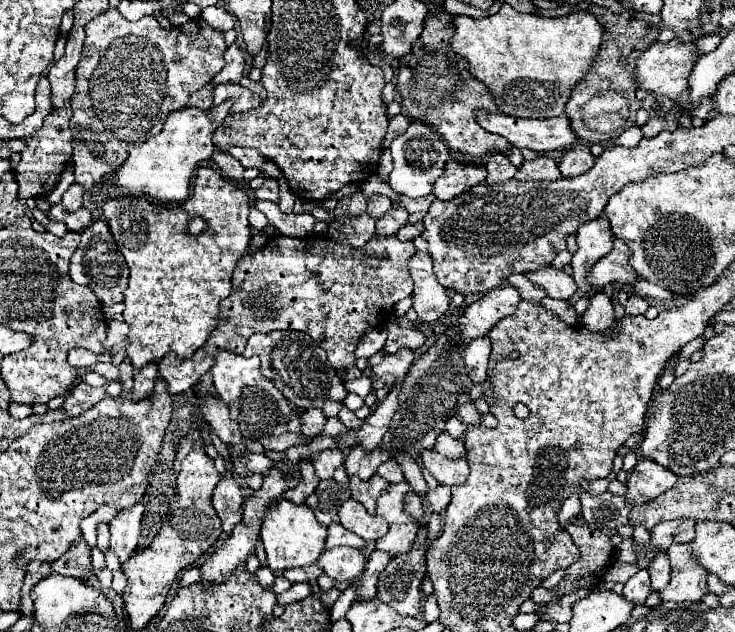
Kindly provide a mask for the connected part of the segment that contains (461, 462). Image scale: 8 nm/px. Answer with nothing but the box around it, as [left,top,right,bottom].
[420,451,468,487]

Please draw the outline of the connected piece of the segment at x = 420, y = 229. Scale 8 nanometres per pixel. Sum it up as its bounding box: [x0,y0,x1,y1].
[396,221,424,241]

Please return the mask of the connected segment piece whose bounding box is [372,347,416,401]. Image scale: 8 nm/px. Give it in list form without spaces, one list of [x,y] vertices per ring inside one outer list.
[[[404,347],[404,349],[400,349],[400,351],[384,357],[384,361],[382,361],[380,365],[372,367],[374,375],[384,381],[384,387],[382,387],[380,391],[376,391],[378,401],[382,401],[382,399],[396,387],[396,383],[400,383],[400,381],[404,379],[404,375],[408,373],[408,367],[410,367],[410,363],[414,361],[414,357],[416,357],[414,351]]]

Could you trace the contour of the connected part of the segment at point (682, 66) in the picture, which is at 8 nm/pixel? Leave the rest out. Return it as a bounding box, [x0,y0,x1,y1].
[634,43,696,109]

